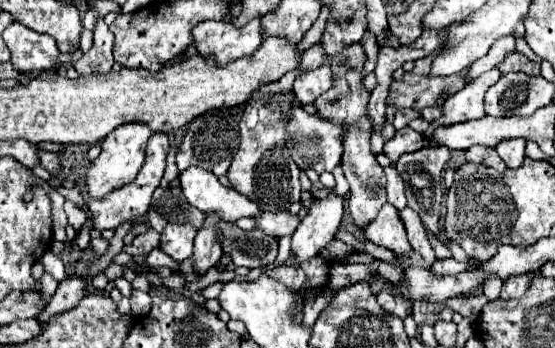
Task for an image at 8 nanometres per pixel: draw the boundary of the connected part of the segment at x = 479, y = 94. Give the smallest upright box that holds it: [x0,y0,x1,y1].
[424,67,500,139]

